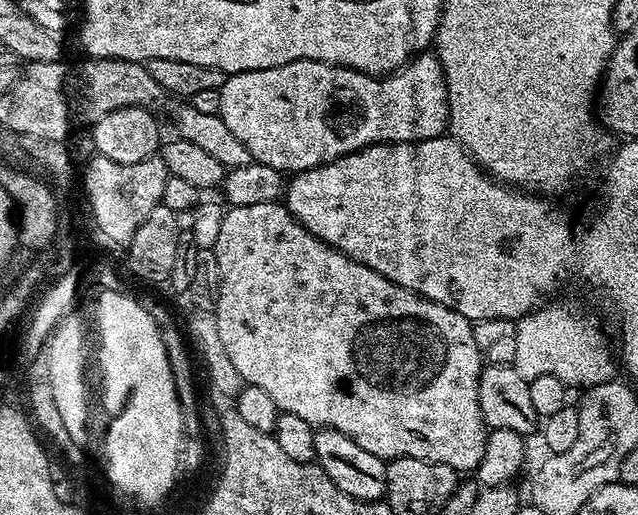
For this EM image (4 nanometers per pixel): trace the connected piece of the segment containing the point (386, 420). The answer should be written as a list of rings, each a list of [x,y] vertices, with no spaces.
[[[278,202],[268,204],[248,204],[247,206],[230,206],[223,216],[220,236],[216,236],[214,255],[218,265],[218,305],[216,321],[220,332],[220,341],[224,343],[224,352],[232,360],[236,372],[240,372],[243,383],[268,392],[272,400],[276,400],[279,411],[283,414],[300,416],[310,426],[335,430],[360,444],[364,452],[372,452],[372,456],[389,460],[391,458],[415,458],[425,462],[448,464],[459,472],[477,471],[480,460],[486,451],[488,427],[480,412],[480,376],[483,360],[480,348],[476,348],[476,336],[470,319],[460,316],[447,306],[436,304],[427,298],[413,294],[411,290],[392,284],[380,272],[372,272],[364,264],[344,256],[324,244],[312,232],[308,232],[297,222],[285,205]]]

